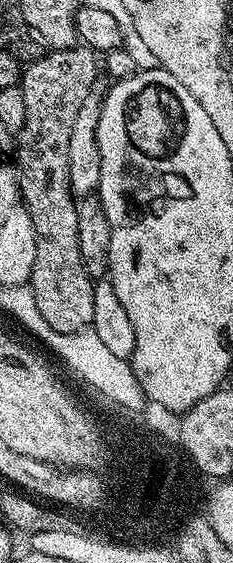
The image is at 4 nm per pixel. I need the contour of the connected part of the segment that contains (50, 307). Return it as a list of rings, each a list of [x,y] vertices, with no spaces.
[[[75,46],[73,48],[59,48],[57,50],[50,50],[47,51],[42,57],[40,57],[40,59],[29,61],[29,63],[27,63],[25,67],[23,67],[22,78],[20,81],[20,87],[22,93],[24,94],[24,126],[16,134],[16,171],[18,173],[18,194],[21,203],[25,205],[28,214],[31,215],[32,225],[35,226],[35,234],[38,239],[36,242],[35,265],[32,266],[28,286],[34,292],[34,297],[36,298],[36,306],[40,310],[40,314],[44,314],[44,320],[48,322],[48,326],[52,326],[52,330],[56,330],[57,332],[80,332],[83,328],[89,328],[92,325],[92,294],[94,293],[95,281],[88,274],[88,270],[84,270],[84,258],[80,258],[80,234],[76,230],[76,214],[78,213],[78,205],[76,203],[76,197],[74,193],[70,190],[70,179],[68,178],[68,138],[72,138],[72,126],[76,122],[76,114],[78,113],[78,111],[80,111],[80,106],[84,106],[84,98],[88,98],[88,94],[93,91],[93,84],[96,83],[99,78],[100,60],[99,57],[96,55],[94,49],[87,48],[85,46]]]

